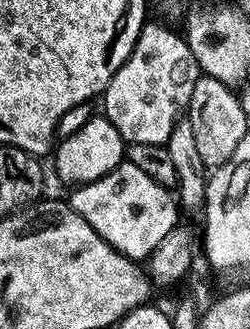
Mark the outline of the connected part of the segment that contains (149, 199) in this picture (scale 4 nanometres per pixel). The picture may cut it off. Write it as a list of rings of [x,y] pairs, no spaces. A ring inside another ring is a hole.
[[[124,163],[118,165],[109,175],[101,175],[88,185],[70,190],[69,204],[74,213],[79,213],[119,253],[132,259],[150,258],[152,251],[177,228],[180,210],[172,190],[154,182],[140,168]]]

